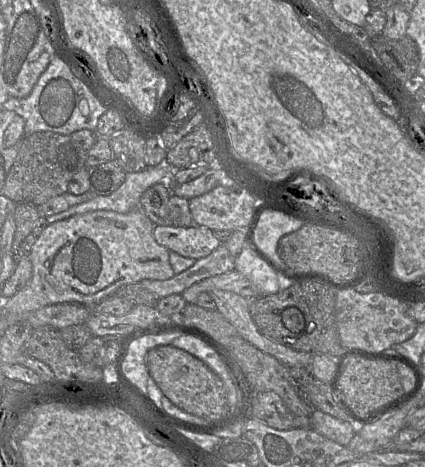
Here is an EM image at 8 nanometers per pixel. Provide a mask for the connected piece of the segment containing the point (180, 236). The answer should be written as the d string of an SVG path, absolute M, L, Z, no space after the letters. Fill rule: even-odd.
M155 225L153 235L157 243L169 251L194 259L208 256L221 244L213 231L206 226Z

